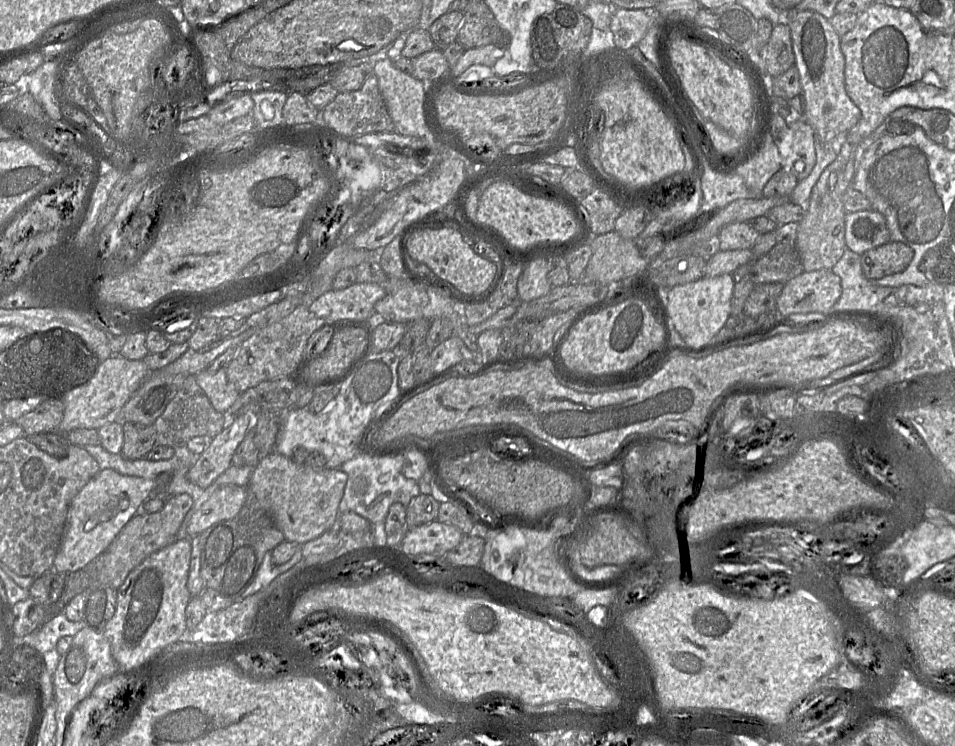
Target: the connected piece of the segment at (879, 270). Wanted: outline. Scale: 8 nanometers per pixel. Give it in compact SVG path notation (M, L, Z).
M890 241L864 252L861 257L861 268L869 280L904 271L913 258L913 250L902 242Z

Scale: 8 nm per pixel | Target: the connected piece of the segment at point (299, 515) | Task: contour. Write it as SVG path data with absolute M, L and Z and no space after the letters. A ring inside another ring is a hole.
M272 451L253 468L247 489L267 511L285 540L302 545L334 525L338 529L339 504L346 482L347 474L340 469L312 468Z

